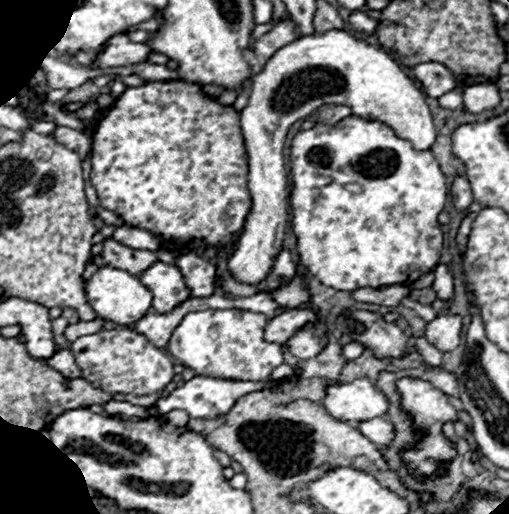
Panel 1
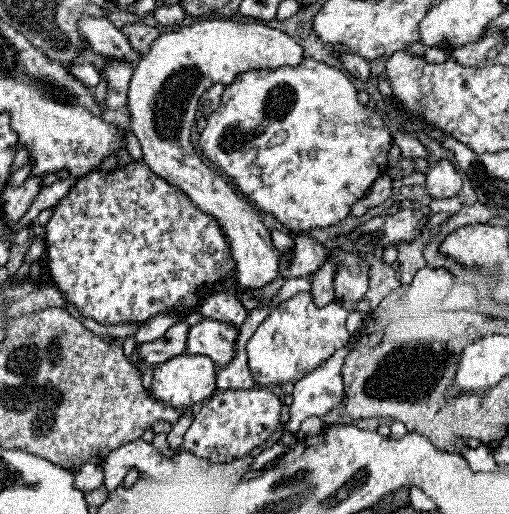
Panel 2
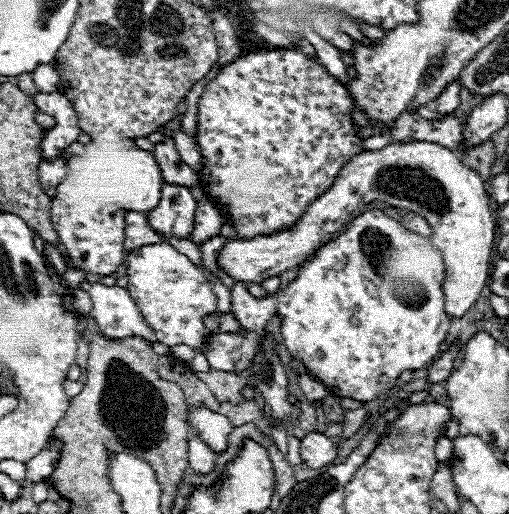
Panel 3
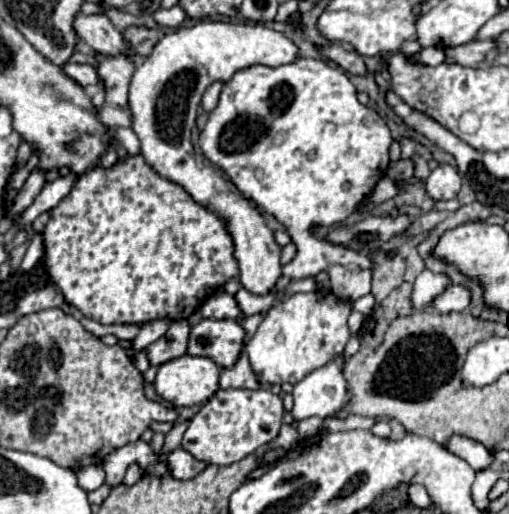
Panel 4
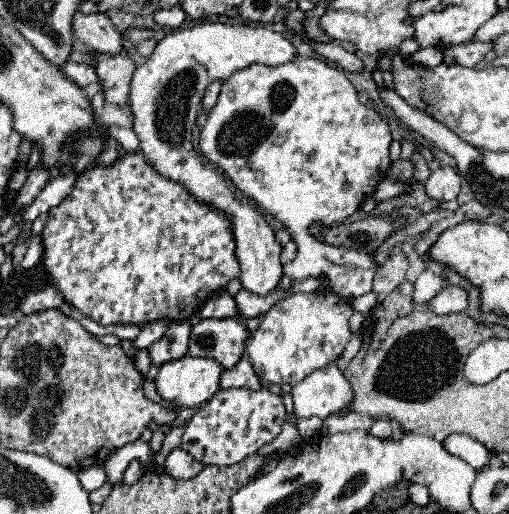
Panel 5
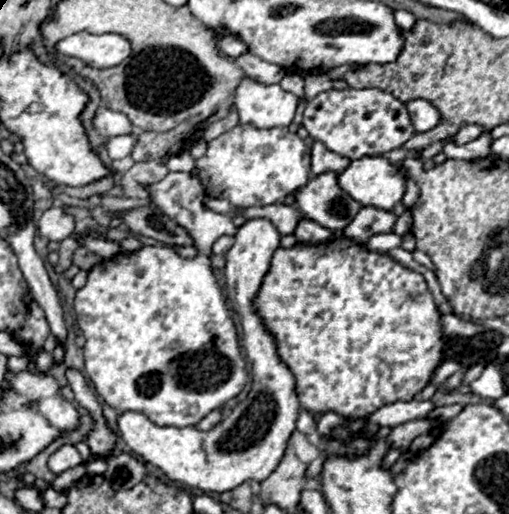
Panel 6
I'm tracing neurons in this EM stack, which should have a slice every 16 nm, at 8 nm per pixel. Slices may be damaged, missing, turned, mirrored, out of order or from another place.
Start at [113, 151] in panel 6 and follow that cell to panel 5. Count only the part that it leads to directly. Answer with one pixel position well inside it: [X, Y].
[429, 285]

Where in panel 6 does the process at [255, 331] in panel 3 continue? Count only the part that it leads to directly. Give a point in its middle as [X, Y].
[160, 342]

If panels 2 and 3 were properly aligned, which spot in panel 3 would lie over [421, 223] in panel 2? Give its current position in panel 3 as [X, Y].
[277, 425]

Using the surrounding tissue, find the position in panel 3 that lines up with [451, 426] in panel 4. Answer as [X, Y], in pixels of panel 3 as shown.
[73, 442]

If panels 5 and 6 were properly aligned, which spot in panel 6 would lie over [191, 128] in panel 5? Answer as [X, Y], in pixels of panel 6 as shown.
[245, 400]

